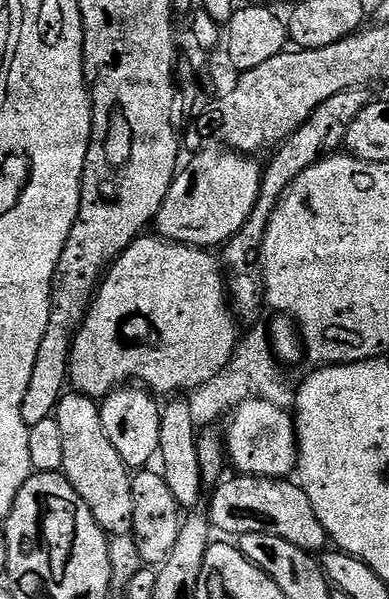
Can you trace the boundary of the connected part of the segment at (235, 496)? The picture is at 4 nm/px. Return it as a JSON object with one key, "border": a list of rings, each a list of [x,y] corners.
{"border":[[[233,475],[230,481],[222,480],[212,493],[207,512],[210,526],[216,532],[218,529],[221,533],[234,533],[238,538],[248,533],[275,535],[287,539],[287,543],[295,543],[295,547],[304,553],[314,555],[320,554],[330,544],[323,523],[319,523],[319,515],[315,515],[315,507],[311,507],[311,499],[307,499],[300,484],[292,480]]]}

